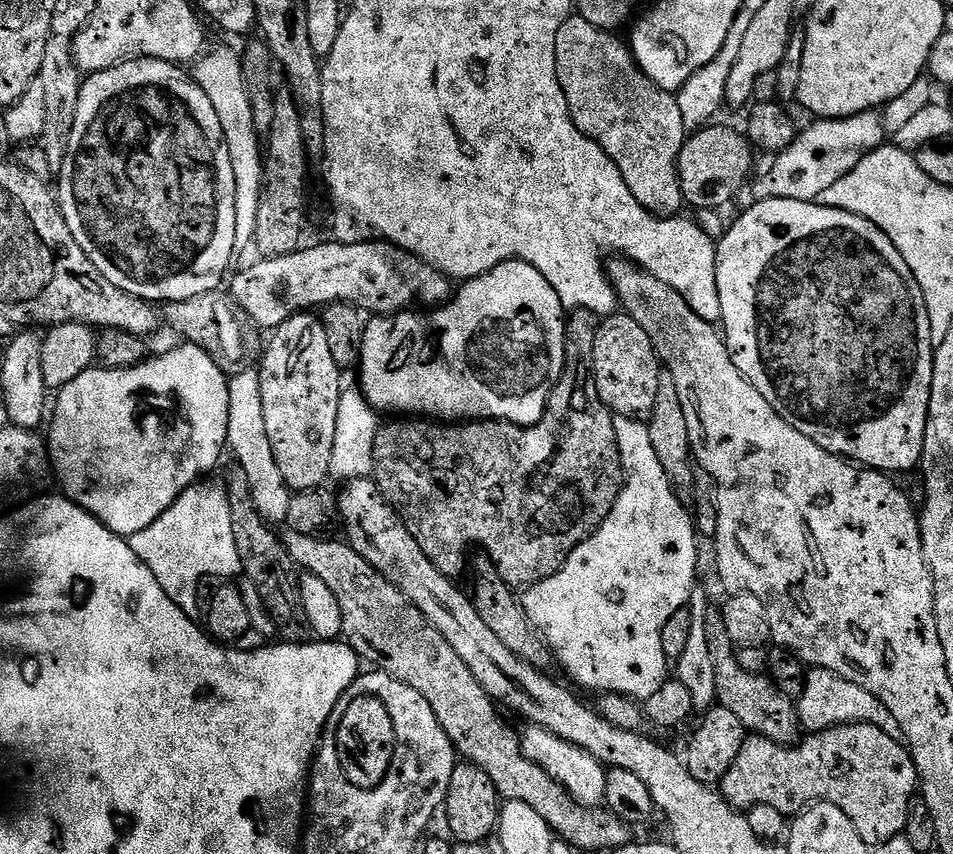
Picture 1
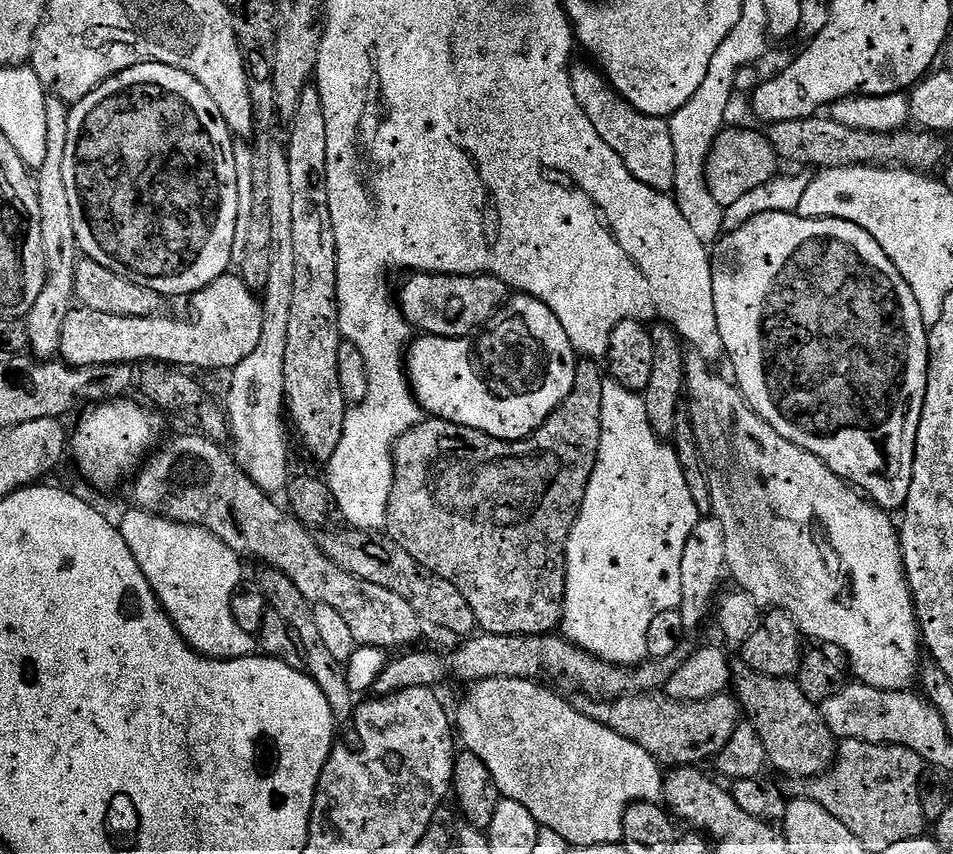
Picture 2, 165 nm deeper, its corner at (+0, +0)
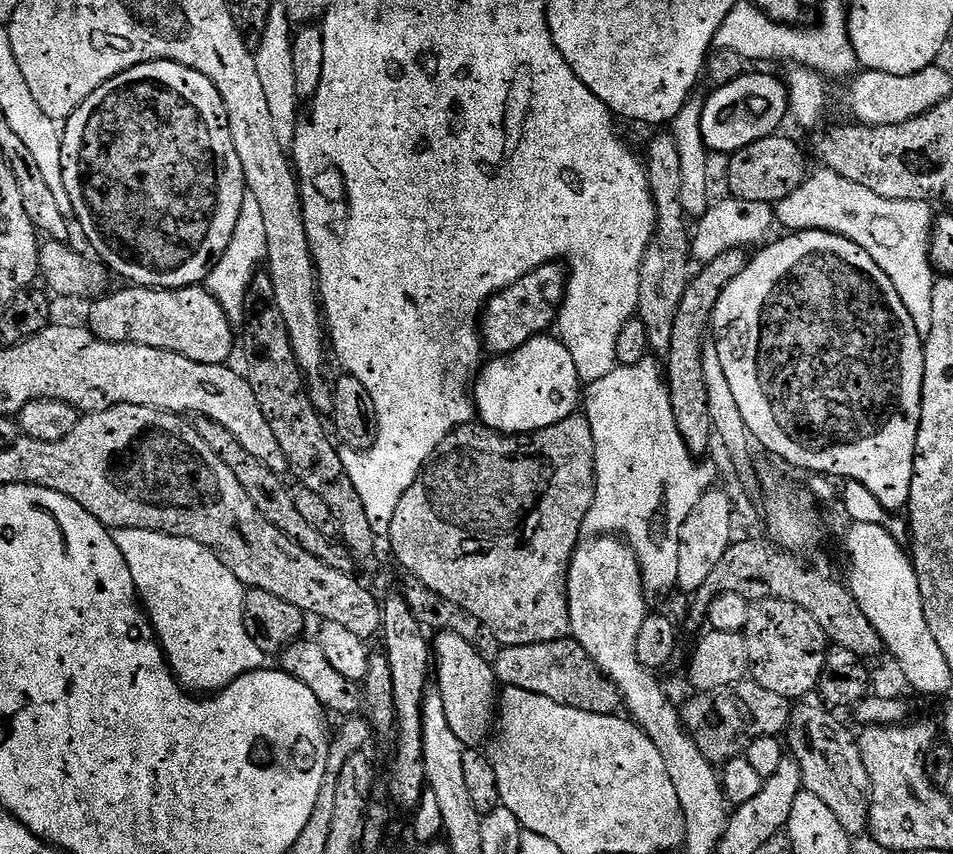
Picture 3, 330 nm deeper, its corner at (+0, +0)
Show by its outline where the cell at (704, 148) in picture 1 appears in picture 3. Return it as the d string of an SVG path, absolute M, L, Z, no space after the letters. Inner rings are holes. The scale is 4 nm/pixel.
M784 135L767 136L758 142L750 142L750 146L729 155L731 199L766 202L775 206L804 184L810 175L804 152L790 137Z

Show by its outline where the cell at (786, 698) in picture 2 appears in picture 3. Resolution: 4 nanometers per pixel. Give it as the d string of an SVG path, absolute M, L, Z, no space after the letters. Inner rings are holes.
M812 702L797 703L792 709L792 716L788 719L788 726L786 729L786 737L788 736L788 740L786 739L787 751L798 762L798 770L802 772L802 782L804 783L803 791L814 794L814 798L822 798L822 802L826 802L826 806L834 814L834 818L838 818L838 823L841 824L842 830L846 830L848 835L853 838L859 837L859 832L861 831L863 833L868 826L868 801L870 799L870 789L868 787L866 766L862 766L862 754L860 753L860 746L857 737L855 735L851 736L851 734L848 733L847 726L844 725L838 717L836 717L839 715L833 714L827 707L819 706L820 708L815 708L814 705L808 703Z

